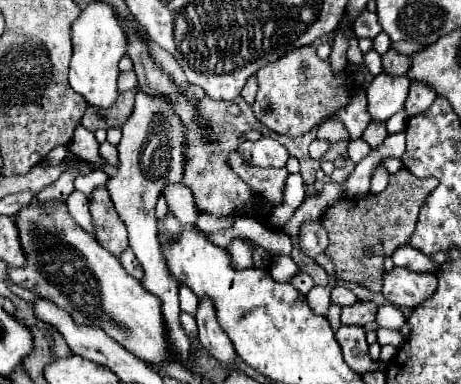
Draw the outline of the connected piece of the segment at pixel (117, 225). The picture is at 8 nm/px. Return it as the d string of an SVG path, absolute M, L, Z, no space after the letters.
M101 189L97 193L93 193L93 201L89 201L89 207L91 207L91 215L93 215L93 225L95 225L93 235L95 235L97 243L103 249L107 249L109 253L113 253L115 257L121 257L129 249L127 227L119 219L117 211L113 209L107 189L105 189L105 193L101 193Z

